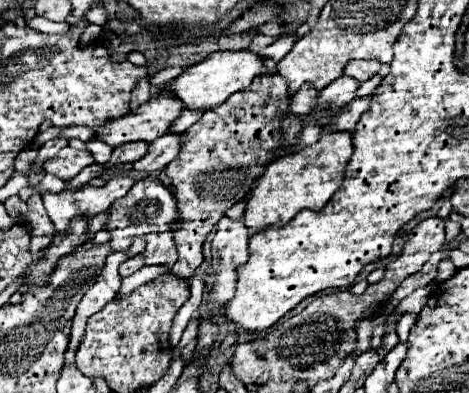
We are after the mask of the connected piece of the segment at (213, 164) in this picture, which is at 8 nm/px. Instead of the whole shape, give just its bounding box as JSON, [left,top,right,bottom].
[166,75,290,279]

